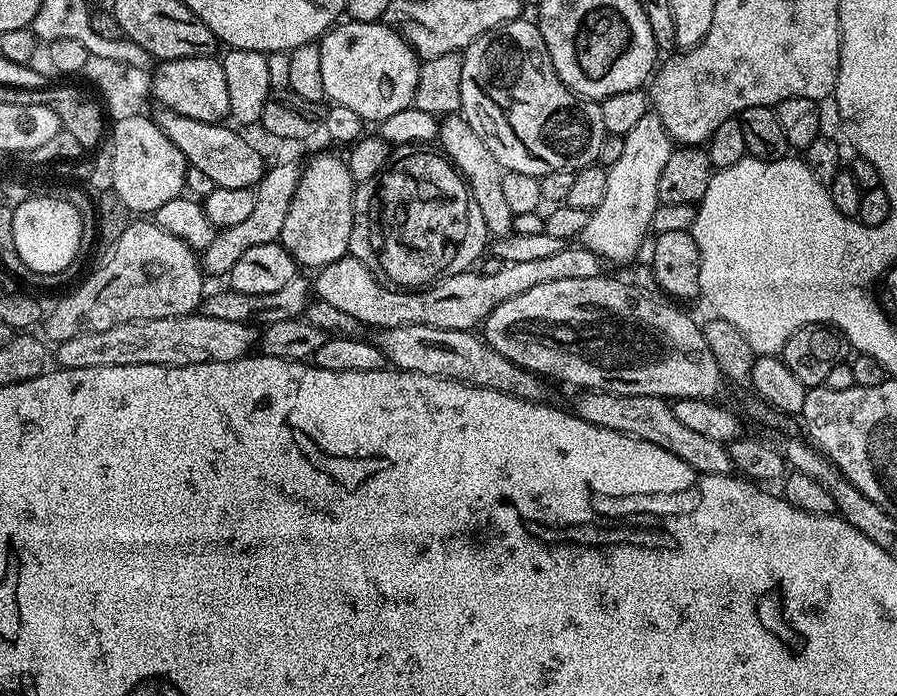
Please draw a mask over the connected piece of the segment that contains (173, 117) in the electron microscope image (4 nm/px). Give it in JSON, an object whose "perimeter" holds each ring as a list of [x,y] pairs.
{"perimeter":[[[157,109],[156,124],[187,158],[189,167],[205,172],[219,188],[242,189],[259,184],[267,171],[267,163],[261,152],[246,138],[232,130],[225,123],[206,123],[186,118],[168,109]]]}

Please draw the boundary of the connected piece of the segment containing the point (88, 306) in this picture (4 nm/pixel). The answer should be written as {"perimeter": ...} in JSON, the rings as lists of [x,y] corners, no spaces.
{"perimeter":[[[133,219],[122,230],[122,238],[111,241],[109,248],[108,257],[69,296],[50,308],[42,324],[43,335],[49,341],[110,330],[110,326],[122,322],[190,316],[201,307],[206,295],[206,273],[197,253],[151,219]]]}

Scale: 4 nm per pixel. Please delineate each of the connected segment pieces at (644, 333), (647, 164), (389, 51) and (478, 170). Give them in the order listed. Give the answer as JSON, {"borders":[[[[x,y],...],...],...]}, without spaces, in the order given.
{"borders":[[[[601,274],[594,278],[566,278],[566,282],[542,282],[542,286],[533,286],[531,290],[526,290],[526,294],[518,294],[496,307],[484,319],[482,339],[491,348],[498,350],[498,354],[502,354],[502,358],[510,358],[510,362],[522,366],[528,372],[536,373],[541,378],[547,378],[549,381],[561,380],[564,384],[573,384],[573,389],[576,390],[663,396],[677,400],[698,398],[699,400],[715,401],[718,397],[716,395],[723,390],[724,384],[726,385],[726,377],[720,372],[720,367],[714,358],[714,354],[710,354],[710,346],[706,346],[703,327],[699,323],[695,324],[682,309],[675,308],[675,306],[680,307],[675,303],[665,302],[663,299],[660,299],[661,301],[652,299],[656,298],[637,290],[631,283],[625,282],[623,284],[620,280],[611,280],[607,274]]],[[[651,110],[623,138],[622,155],[618,162],[607,165],[606,194],[588,217],[582,244],[598,254],[601,261],[613,260],[616,264],[631,265],[644,244],[644,235],[649,235],[654,210],[660,203],[658,178],[662,178],[662,169],[674,151],[674,141],[666,134],[666,126],[662,126]]],[[[349,19],[347,21],[348,24],[344,23],[340,22],[329,28],[318,41],[320,53],[322,54],[322,86],[324,87],[325,97],[333,104],[341,104],[349,110],[356,111],[365,122],[372,122],[372,120],[373,122],[379,122],[390,118],[390,114],[398,114],[398,110],[406,110],[407,108],[413,107],[412,99],[414,98],[414,90],[418,86],[418,74],[420,73],[422,61],[410,45],[404,41],[404,37],[383,22],[362,22],[361,20]]],[[[460,114],[443,117],[438,124],[438,148],[464,179],[472,194],[472,203],[482,214],[482,222],[486,222],[489,233],[496,238],[509,235],[513,215],[502,195],[502,178],[506,169],[500,165],[498,158],[494,158],[494,154],[490,154],[490,146],[474,134],[474,126],[470,126],[470,122],[466,122]]]]}

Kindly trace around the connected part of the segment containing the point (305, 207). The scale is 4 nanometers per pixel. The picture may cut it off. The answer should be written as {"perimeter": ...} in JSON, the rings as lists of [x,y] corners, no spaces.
{"perimeter":[[[343,155],[320,156],[309,168],[303,169],[290,210],[286,210],[286,222],[282,222],[279,238],[279,243],[294,257],[297,265],[304,267],[305,264],[311,270],[319,270],[349,255],[352,198],[357,187]]]}

